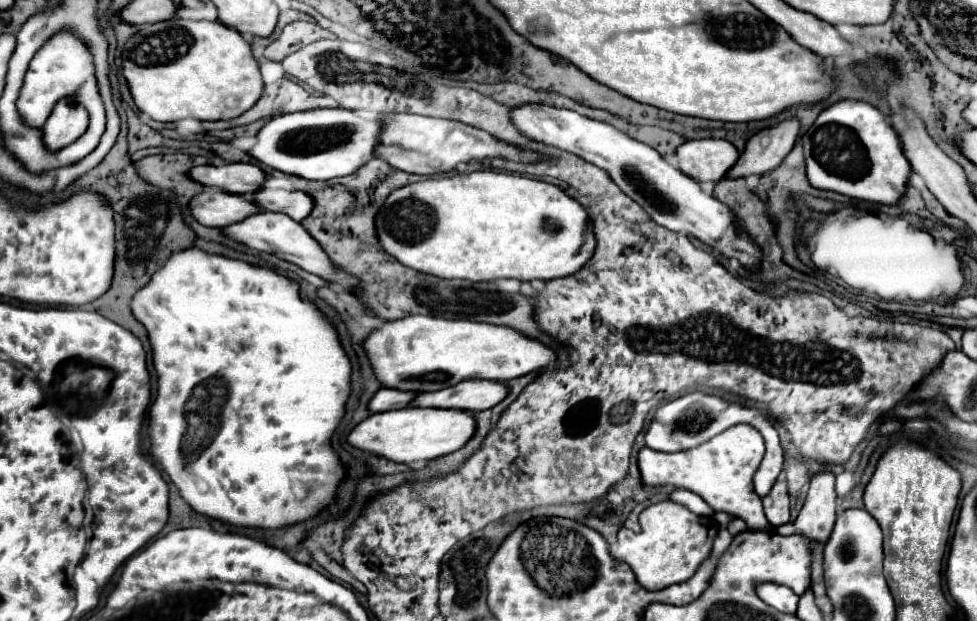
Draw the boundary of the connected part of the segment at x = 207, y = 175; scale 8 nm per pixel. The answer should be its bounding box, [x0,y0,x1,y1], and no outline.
[189,164,267,194]

